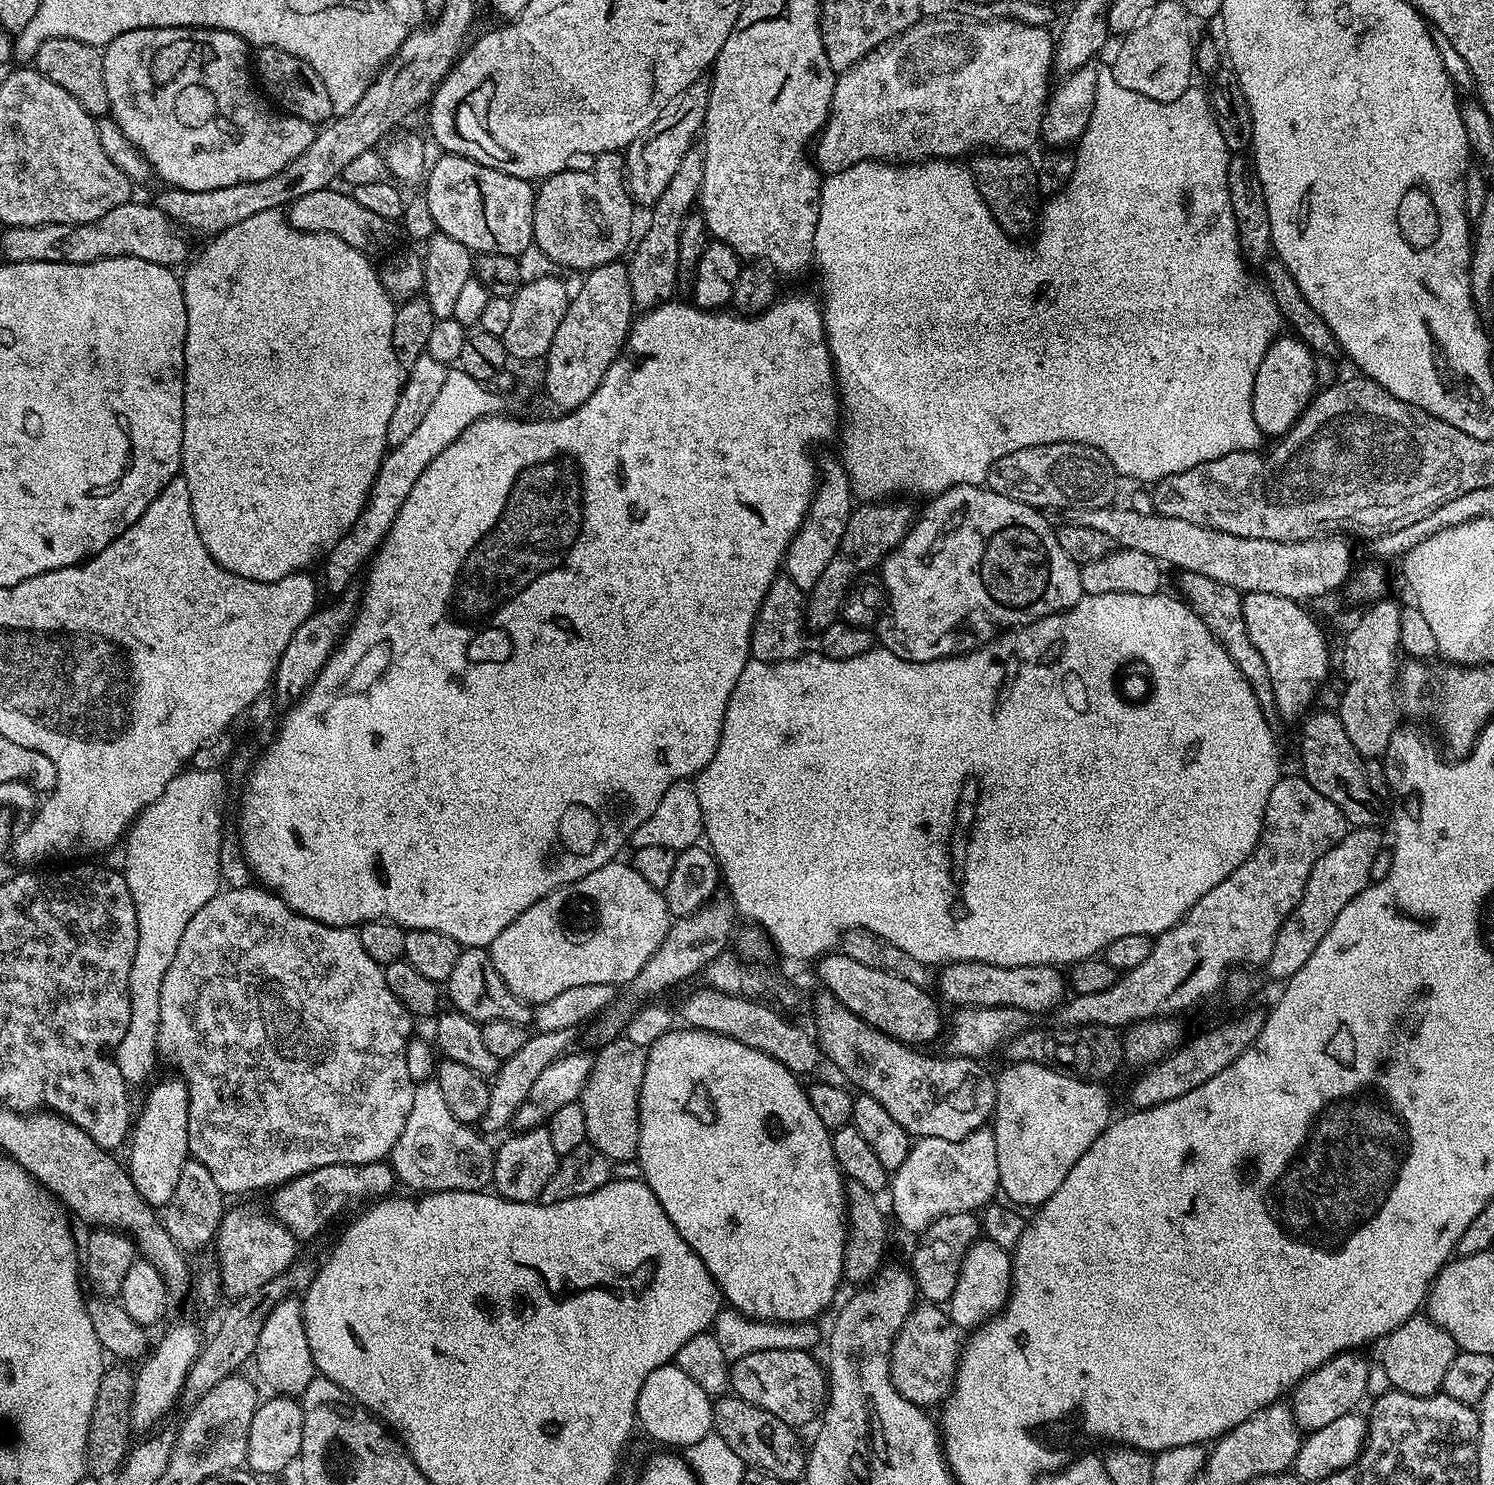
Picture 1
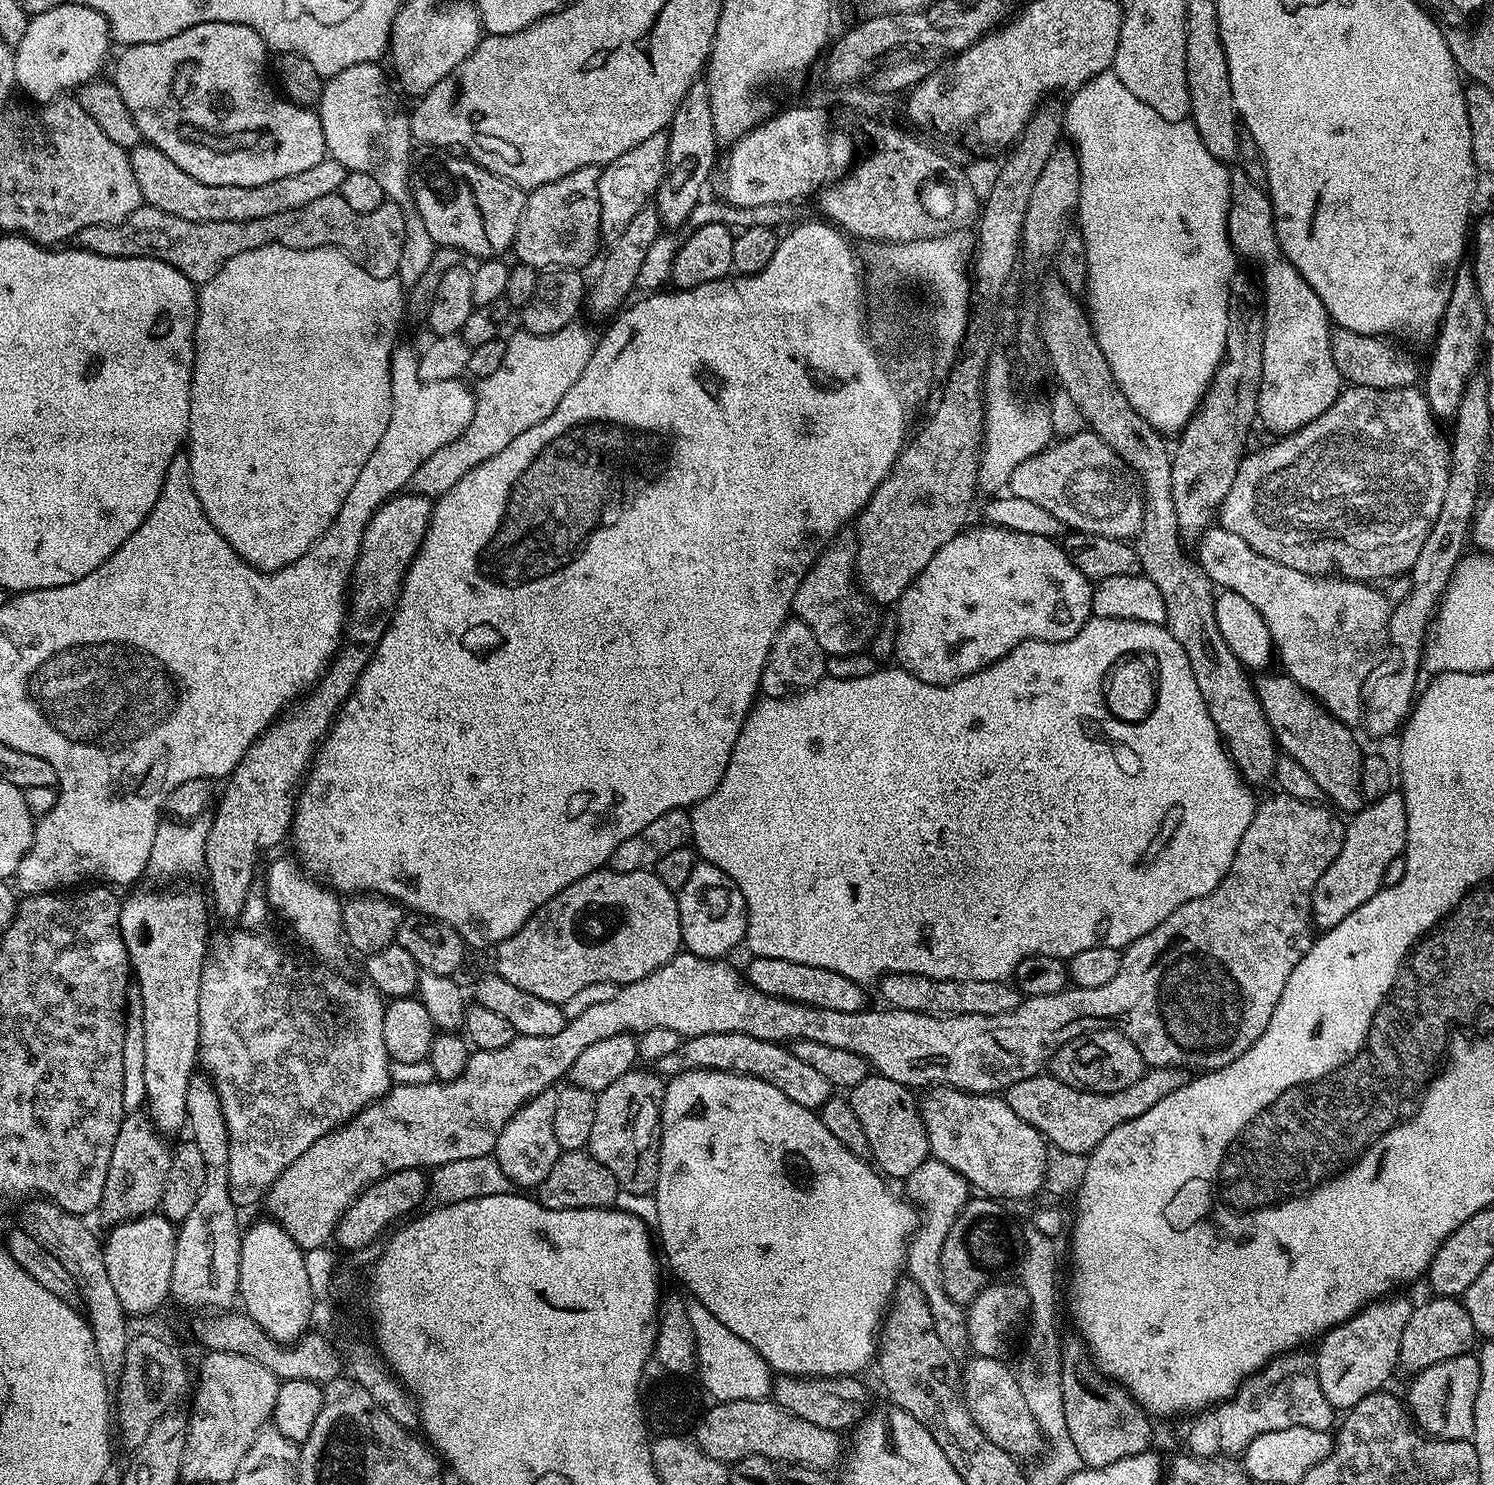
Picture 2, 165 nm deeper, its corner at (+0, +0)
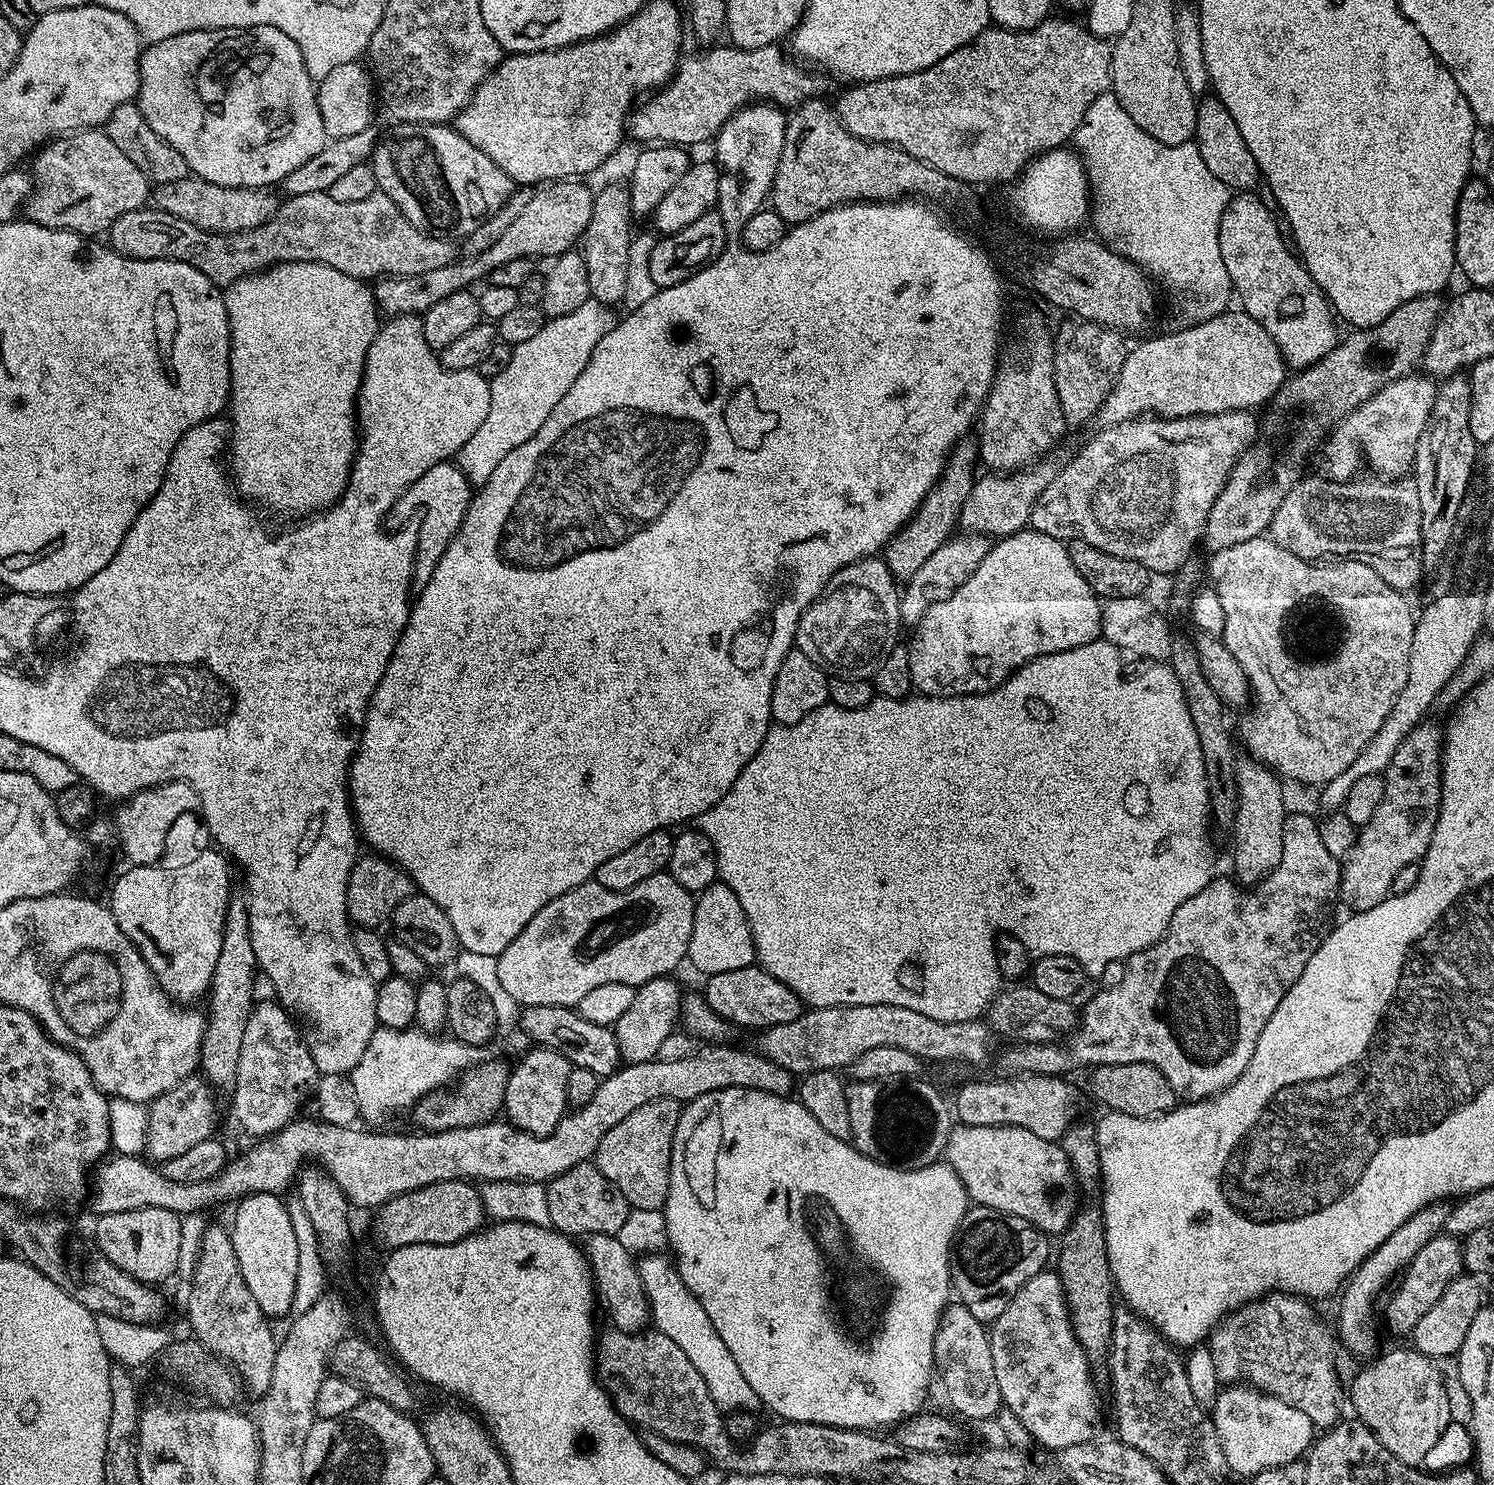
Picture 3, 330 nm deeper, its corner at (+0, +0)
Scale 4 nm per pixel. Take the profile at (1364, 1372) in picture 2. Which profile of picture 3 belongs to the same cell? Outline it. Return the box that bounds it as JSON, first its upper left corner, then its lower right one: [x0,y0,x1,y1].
[1338,1202,1452,1357]

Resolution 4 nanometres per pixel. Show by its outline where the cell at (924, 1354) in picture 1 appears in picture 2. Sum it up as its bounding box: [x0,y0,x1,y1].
[962,1356,1042,1458]

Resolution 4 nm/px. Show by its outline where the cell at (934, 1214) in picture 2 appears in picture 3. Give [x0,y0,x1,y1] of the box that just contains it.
[932,1302,1002,1420]

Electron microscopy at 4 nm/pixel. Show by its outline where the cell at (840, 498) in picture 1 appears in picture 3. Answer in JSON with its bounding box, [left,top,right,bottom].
[794,555,901,680]

